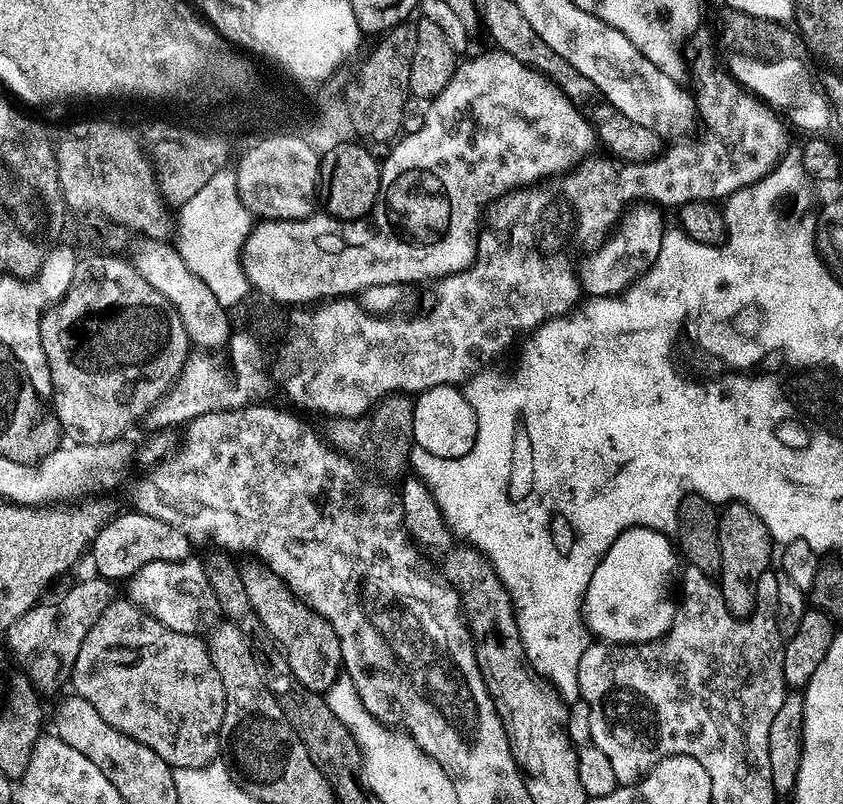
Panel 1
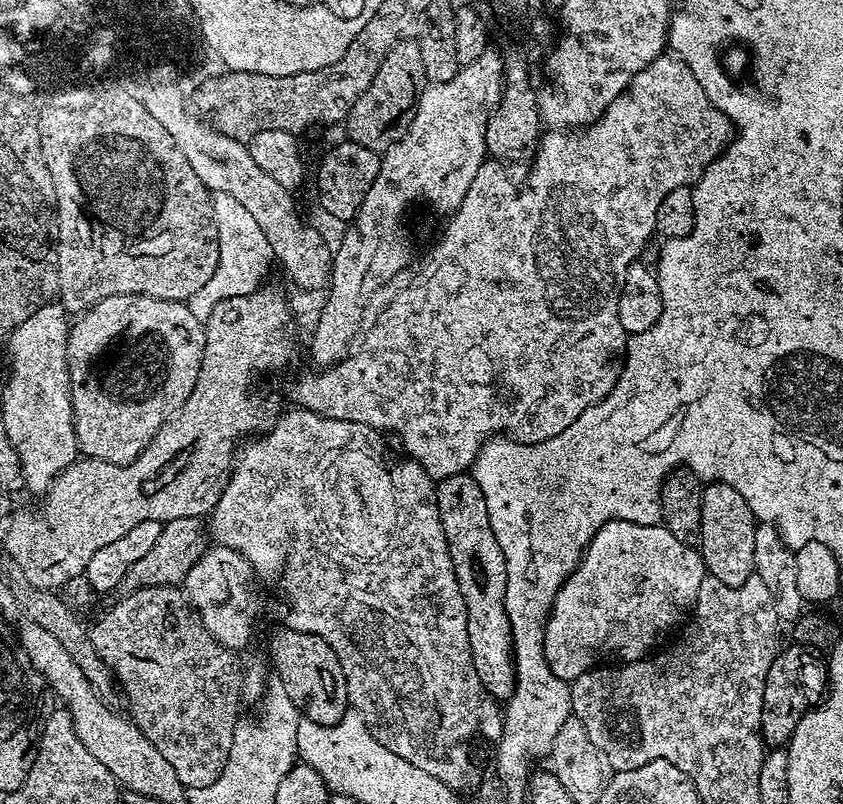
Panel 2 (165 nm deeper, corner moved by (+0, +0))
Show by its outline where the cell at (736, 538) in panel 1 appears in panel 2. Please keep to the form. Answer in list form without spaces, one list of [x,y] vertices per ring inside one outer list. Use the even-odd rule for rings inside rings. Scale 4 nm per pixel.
[[[715,482],[703,485],[700,493],[702,502],[702,526],[698,551],[704,560],[707,575],[718,578],[718,582],[726,582],[726,586],[742,586],[746,578],[755,573],[754,538],[758,521],[746,498],[734,490],[734,486],[726,486]]]

